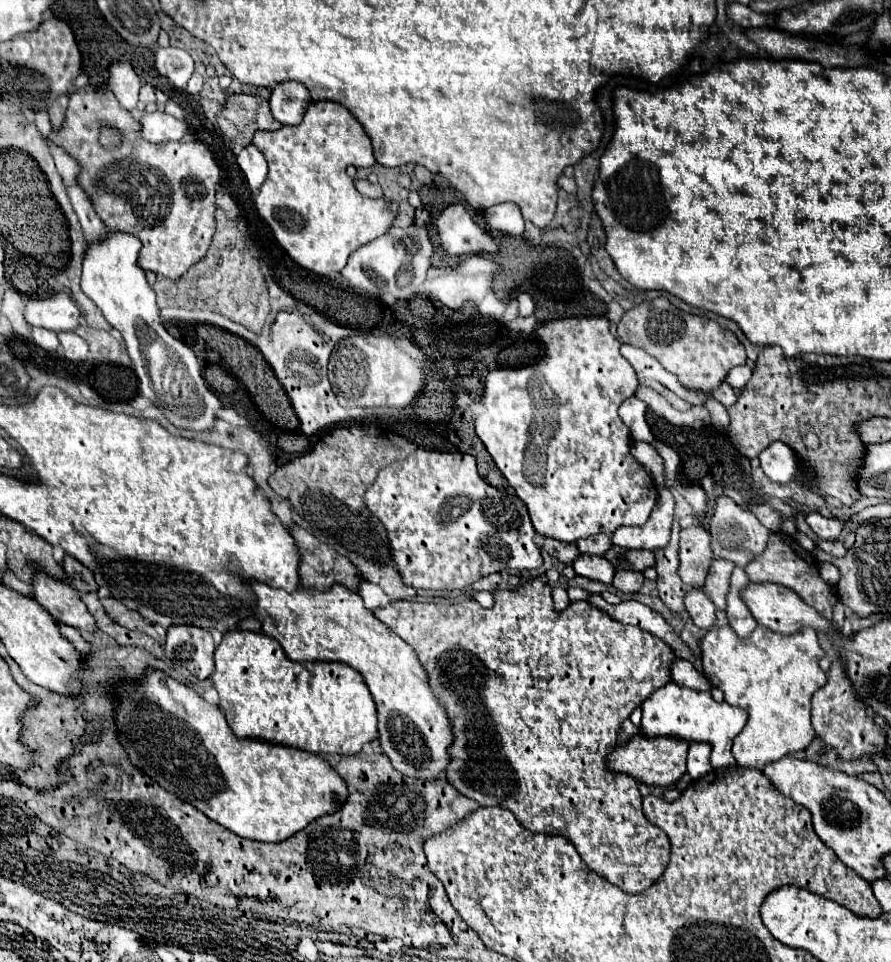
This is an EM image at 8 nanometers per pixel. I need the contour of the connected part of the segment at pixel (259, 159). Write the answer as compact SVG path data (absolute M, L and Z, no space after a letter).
M249 144L237 156L237 164L241 166L243 174L247 176L249 188L255 192L261 186L261 182L267 178L267 160L265 160L265 156L253 144Z

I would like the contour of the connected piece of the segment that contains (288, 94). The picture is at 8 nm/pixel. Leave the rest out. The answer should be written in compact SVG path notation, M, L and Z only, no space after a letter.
M299 82L279 84L269 98L271 112L281 124L299 124L311 102L309 90Z

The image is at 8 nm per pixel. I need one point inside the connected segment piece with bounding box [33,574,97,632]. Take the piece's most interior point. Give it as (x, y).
(63, 603)

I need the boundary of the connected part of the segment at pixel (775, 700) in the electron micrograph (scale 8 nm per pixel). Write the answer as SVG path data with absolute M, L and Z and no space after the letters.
M715 626L705 634L701 640L701 660L707 680L723 690L725 702L749 712L747 726L737 734L733 742L733 754L739 766L761 770L769 762L775 762L791 752L805 750L809 746L809 742L815 738L815 730L811 726L811 696L827 682L827 674L819 668L819 660L823 656L825 652L821 650L817 634L811 626L803 626L789 636L773 632L765 626L757 626L751 638L739 638L731 626Z

